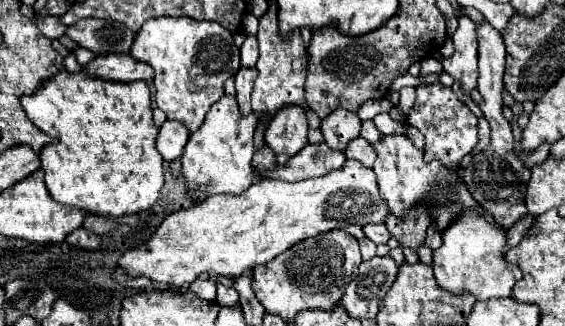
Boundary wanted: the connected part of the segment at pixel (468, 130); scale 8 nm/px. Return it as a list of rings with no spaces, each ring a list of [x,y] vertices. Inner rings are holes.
[[[441,82],[435,84],[421,84],[417,86],[417,100],[411,108],[407,122],[415,126],[421,134],[425,134],[425,160],[439,160],[443,166],[457,168],[461,158],[473,150],[477,144],[477,118],[475,114],[457,98],[457,94],[443,86]]]

